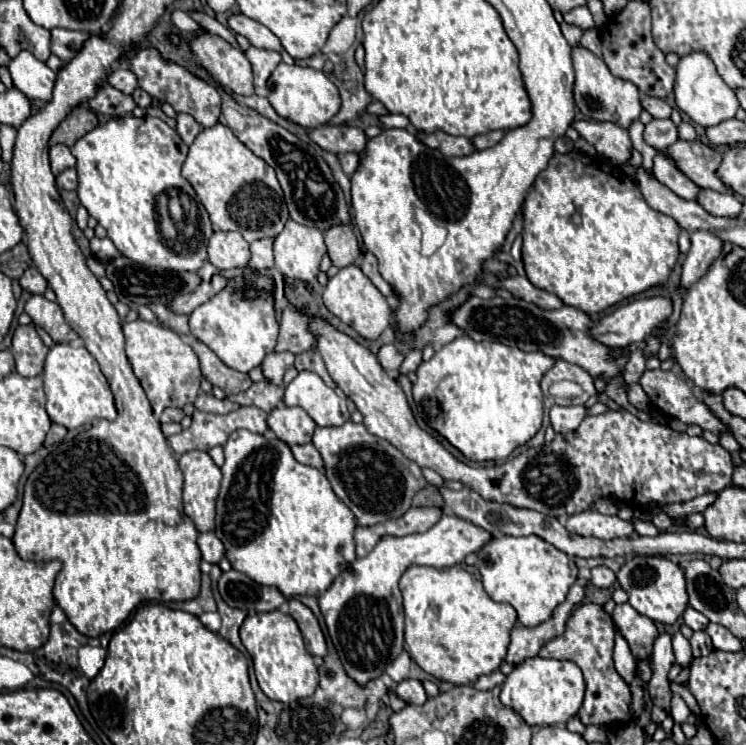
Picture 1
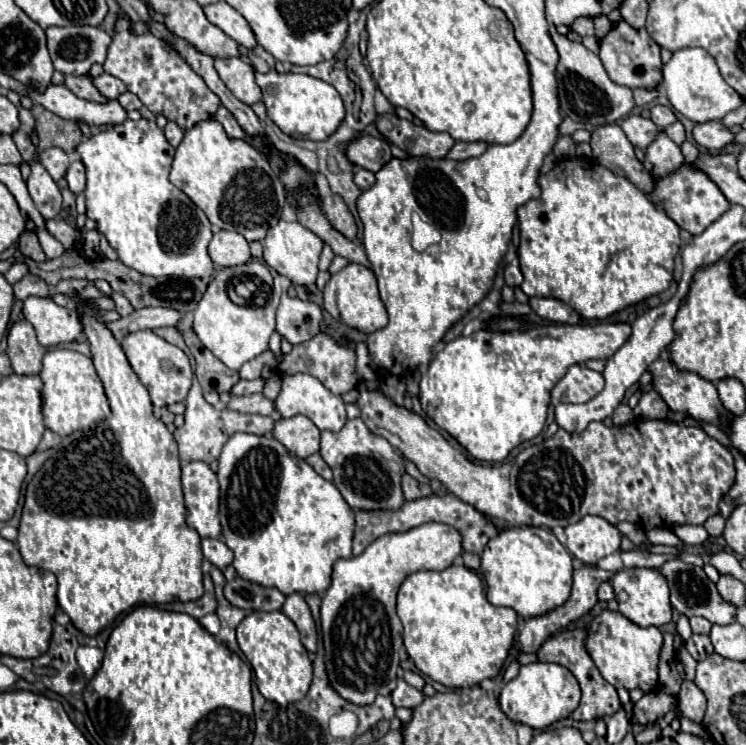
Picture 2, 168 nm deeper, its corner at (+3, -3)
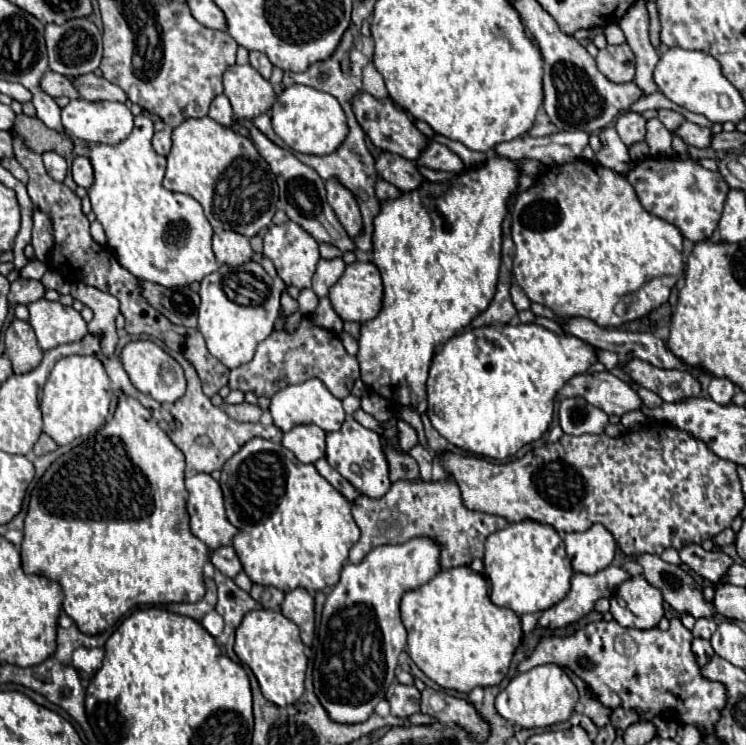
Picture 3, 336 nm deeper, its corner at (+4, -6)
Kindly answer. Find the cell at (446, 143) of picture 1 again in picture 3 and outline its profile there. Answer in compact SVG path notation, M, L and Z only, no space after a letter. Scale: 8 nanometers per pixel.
M359 92L353 100L353 110L355 110L355 116L357 116L361 128L371 138L371 142L385 152L399 154L399 156L415 162L429 144L429 138L423 132L419 132L415 128L415 124L409 120L409 116L403 110L395 108L395 104L391 100L379 100L379 98L369 96L367 92Z

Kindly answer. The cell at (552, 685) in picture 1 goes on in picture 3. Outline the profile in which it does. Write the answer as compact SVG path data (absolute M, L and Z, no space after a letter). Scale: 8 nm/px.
M543 664L517 674L495 698L495 708L507 722L515 726L549 728L557 722L565 722L573 714L577 700L579 692L571 678L563 672L563 668L559 668L557 664Z

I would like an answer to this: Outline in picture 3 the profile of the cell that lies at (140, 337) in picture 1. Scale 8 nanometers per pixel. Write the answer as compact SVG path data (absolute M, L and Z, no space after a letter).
M135 340L135 342L129 342L123 352L121 352L121 362L123 362L123 368L125 372L129 374L133 386L143 392L145 396L151 396L153 400L157 402L167 402L167 404L173 404L175 400L179 400L185 392L185 374L183 374L183 368L179 366L179 362L169 356L163 348L159 348L155 342L151 340Z

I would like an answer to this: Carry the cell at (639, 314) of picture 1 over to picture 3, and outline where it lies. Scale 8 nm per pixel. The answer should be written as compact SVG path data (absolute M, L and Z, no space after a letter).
M497 324L473 328L453 336L433 356L427 380L427 416L435 430L457 448L503 460L515 454L521 446L535 442L549 428L557 390L575 374L583 374L597 362L597 348L577 336L557 334L537 324Z

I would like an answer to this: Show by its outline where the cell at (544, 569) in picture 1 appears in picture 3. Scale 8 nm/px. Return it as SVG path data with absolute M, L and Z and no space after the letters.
M533 520L509 524L507 528L493 532L485 540L483 564L485 576L491 582L491 602L511 608L517 616L543 612L559 604L569 592L569 580L573 574L559 534L551 526Z

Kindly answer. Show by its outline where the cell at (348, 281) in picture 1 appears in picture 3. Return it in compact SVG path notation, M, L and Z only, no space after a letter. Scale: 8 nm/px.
M353 262L329 288L329 300L341 320L373 320L383 304L383 284L375 264Z

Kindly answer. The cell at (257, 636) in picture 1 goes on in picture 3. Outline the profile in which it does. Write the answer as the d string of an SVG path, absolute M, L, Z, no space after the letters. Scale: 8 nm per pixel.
M265 608L247 612L241 626L237 628L235 654L243 664L247 664L253 670L261 686L261 692L269 702L277 706L287 706L299 700L299 696L303 694L303 682L307 670L303 642L299 638L297 624L293 624L281 612L265 610Z

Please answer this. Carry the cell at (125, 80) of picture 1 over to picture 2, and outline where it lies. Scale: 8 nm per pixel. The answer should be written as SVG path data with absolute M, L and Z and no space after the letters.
M102 73L100 77L94 77L92 83L100 91L100 95L104 95L106 99L118 99L126 91L126 85L120 79L116 79L108 73Z

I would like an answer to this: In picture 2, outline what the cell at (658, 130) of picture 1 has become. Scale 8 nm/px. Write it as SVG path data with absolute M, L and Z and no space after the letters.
M642 115L626 117L620 127L626 133L626 137L630 139L630 143L640 149L646 149L652 143L652 137L656 137L656 133L660 131L650 119L646 119Z

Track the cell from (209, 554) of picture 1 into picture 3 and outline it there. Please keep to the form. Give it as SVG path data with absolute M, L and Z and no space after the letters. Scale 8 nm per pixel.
M231 546L219 548L219 552L211 552L211 564L229 578L235 578L241 572L241 562Z

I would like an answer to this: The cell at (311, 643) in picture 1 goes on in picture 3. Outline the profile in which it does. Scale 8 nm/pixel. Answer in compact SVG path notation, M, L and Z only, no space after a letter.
M295 588L285 594L281 604L283 616L293 620L301 630L301 640L305 646L311 646L315 632L315 612L313 612L313 596L305 588Z

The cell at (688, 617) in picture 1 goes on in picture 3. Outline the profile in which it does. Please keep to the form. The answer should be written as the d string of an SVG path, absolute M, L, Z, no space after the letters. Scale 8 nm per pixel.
M699 618L695 622L695 628L691 632L693 632L693 636L699 636L699 638L711 638L711 634L715 632L715 628L717 628L717 622L715 620Z

